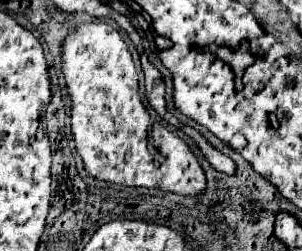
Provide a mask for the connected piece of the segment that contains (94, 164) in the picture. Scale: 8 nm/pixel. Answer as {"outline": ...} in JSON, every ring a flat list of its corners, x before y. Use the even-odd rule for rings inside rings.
{"outline":[[101,21,85,23,63,39,61,55,61,71,71,97,71,133,85,171,107,183,161,189,199,199,207,189,205,173,183,139,151,121,139,99,137,71,119,31],[147,129,151,129,157,153,147,149]]}

